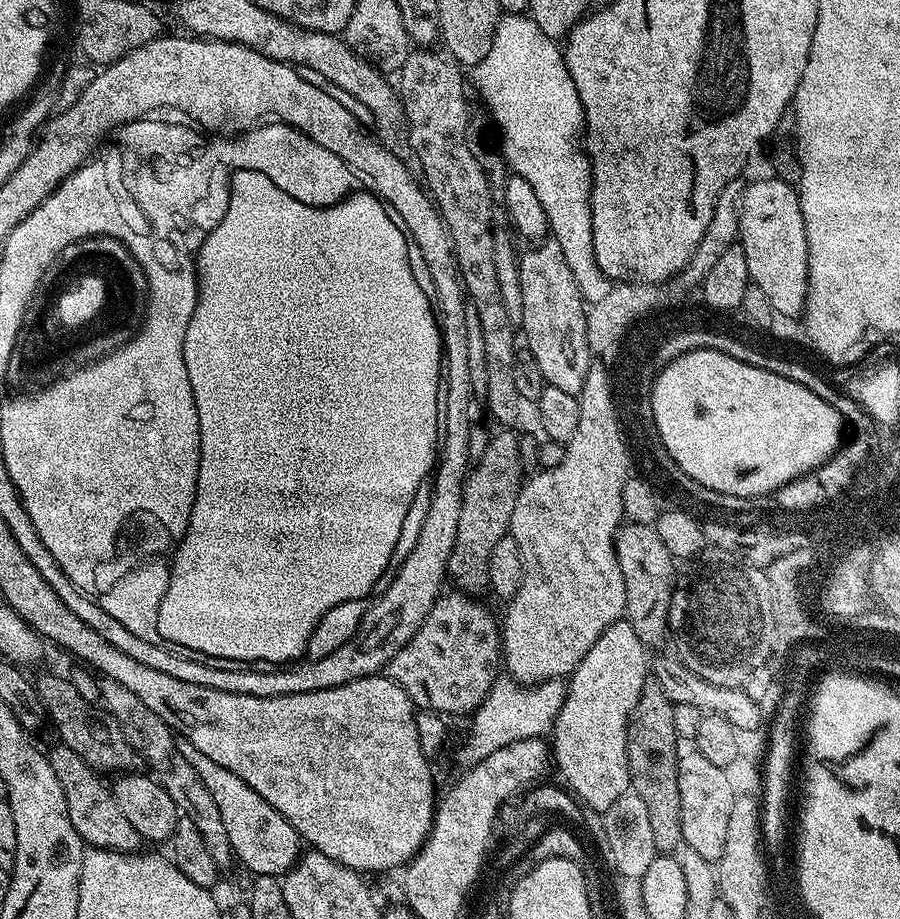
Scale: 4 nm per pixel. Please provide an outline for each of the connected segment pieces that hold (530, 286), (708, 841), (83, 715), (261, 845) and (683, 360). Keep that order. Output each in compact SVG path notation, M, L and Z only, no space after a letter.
M551 251L538 257L525 270L520 284L520 304L524 307L522 340L528 343L526 351L538 362L545 385L579 397L588 369L594 364L594 353L588 345L590 301L578 282L578 274L574 274L570 262L566 262L566 254Z
M695 750L681 755L678 759L678 790L682 806L682 834L684 844L691 851L702 854L702 858L719 862L722 850L726 850L726 829L730 812L734 810L735 796L727 781L725 769L714 766Z
M48 672L45 676L36 676L34 680L38 698L42 698L42 704L48 712L51 727L56 727L59 743L74 750L78 758L82 758L91 768L101 774L127 774L137 767L138 753L128 744L122 730L116 725L116 721L107 715L99 716L95 712L93 701L82 698L78 690L74 690L71 679L55 676Z
M180 738L176 745L178 750L182 750L182 758L186 758L186 762L190 762L194 770L198 770L198 778L206 782L206 790L210 790L215 804L218 805L218 811L222 813L222 823L226 825L226 835L230 838L233 857L239 863L241 860L252 871L253 877L280 878L289 872L302 855L302 841L294 826L290 826L290 822L286 822L286 818L278 814L278 810L274 810L274 806L270 806L270 802L266 802L266 798L258 794L258 790L242 782L238 774L206 758L206 754L202 754L202 750L194 746L194 742Z
M699 348L693 352L687 352L670 362L657 374L652 384L652 406L655 424L655 432L659 440L663 442L674 462L678 464L702 486L708 487L710 491L720 491L722 494L732 496L766 496L769 492L778 492L784 484L800 477L805 477L808 472L813 472L821 464L831 460L837 455L836 447L840 444L840 428L842 429L842 417L834 410L830 402L822 402L818 394L810 394L806 386L798 386L790 378L786 378L769 369L755 368L746 362L738 362L729 352Z

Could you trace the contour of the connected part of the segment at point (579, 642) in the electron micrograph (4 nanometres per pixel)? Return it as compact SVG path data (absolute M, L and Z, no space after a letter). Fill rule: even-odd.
M553 468L540 470L532 475L523 481L518 494L518 502L514 502L514 514L510 518L510 534L514 542L518 542L518 550L522 554L522 566L524 567L522 586L518 586L518 594L514 594L514 598L507 601L508 613L502 616L502 664L507 675L520 686L531 686L540 684L543 680L571 677L572 671L580 665L582 658L586 658L590 646L598 642L601 634L615 620L625 615L624 607L626 606L626 586L622 578L622 570L619 566L610 566L610 536L604 536L604 530L594 530L594 524L590 522L590 508L584 508L584 502L578 502L578 478L566 478L564 470L562 474L556 476Z

